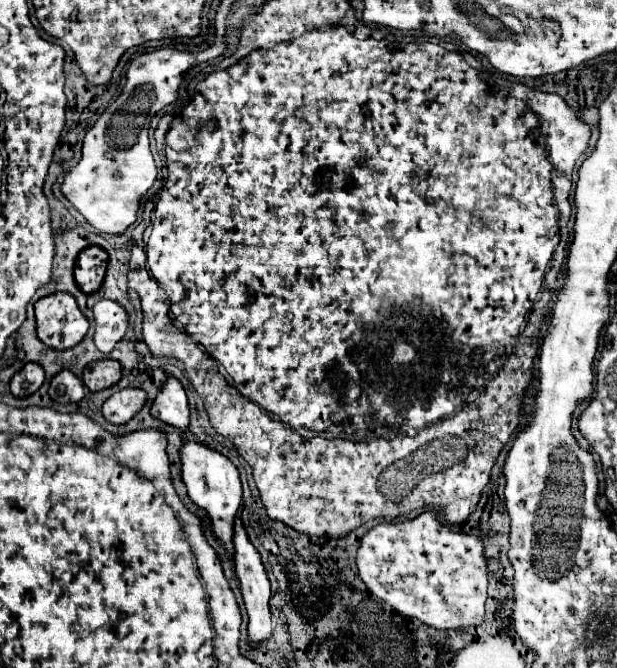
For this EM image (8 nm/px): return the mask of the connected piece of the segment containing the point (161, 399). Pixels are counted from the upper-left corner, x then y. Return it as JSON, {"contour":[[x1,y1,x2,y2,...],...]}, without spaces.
{"contour":[[172,375,166,377,164,385,160,387,160,391,152,403,150,413,156,419,166,421,168,425,174,425,182,433,188,431,188,415,190,415,188,399,176,377,172,377]]}

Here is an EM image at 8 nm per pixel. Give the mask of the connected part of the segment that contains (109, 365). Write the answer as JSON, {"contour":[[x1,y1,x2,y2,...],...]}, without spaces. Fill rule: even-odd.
{"contour":[[100,359,100,361,88,363,88,367,84,369,84,383,90,391,100,391,118,383,120,375,122,375,122,369,118,361]]}

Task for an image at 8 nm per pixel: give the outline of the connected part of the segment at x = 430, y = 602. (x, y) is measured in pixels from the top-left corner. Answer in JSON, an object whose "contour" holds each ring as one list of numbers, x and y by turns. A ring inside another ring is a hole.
{"contour":[[426,511,406,521,380,521,374,525,360,541,356,565,368,591,406,617,414,617,434,629,462,629,480,625,484,621,484,601,488,587,484,547,480,539,456,533,442,525,436,511]]}

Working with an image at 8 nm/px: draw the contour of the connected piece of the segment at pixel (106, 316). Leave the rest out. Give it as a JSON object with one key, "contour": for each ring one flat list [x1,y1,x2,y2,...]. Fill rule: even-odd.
{"contour":[[102,299,94,305,96,333,94,343,102,353,110,353,128,329,128,311,110,299]]}

